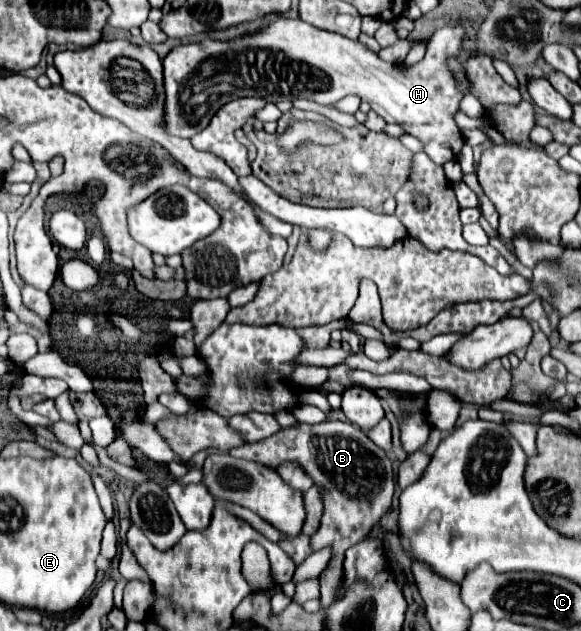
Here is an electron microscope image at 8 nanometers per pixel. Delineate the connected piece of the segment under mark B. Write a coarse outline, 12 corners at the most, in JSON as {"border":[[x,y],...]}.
{"border":[[342,421],[282,429],[230,449],[272,469],[294,461],[324,503],[312,551],[326,609],[346,549],[392,505],[386,451]]}

